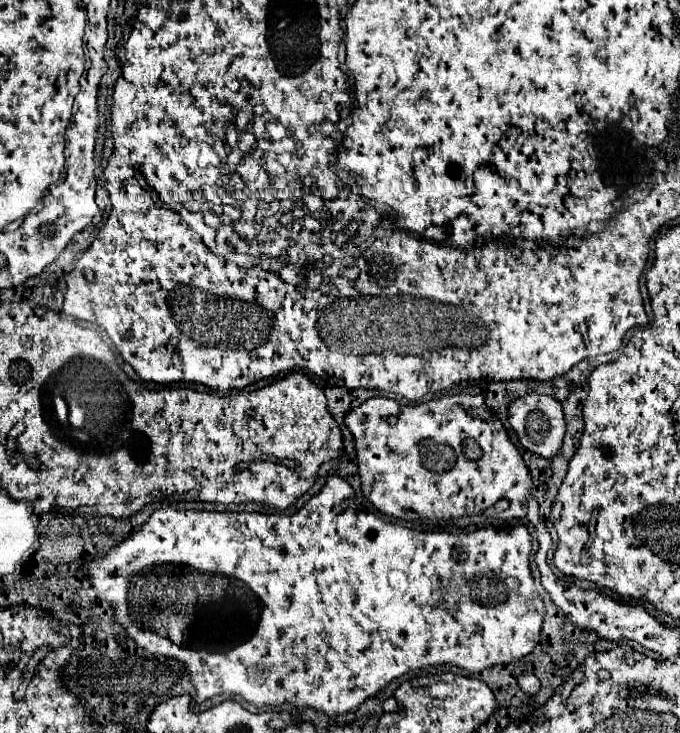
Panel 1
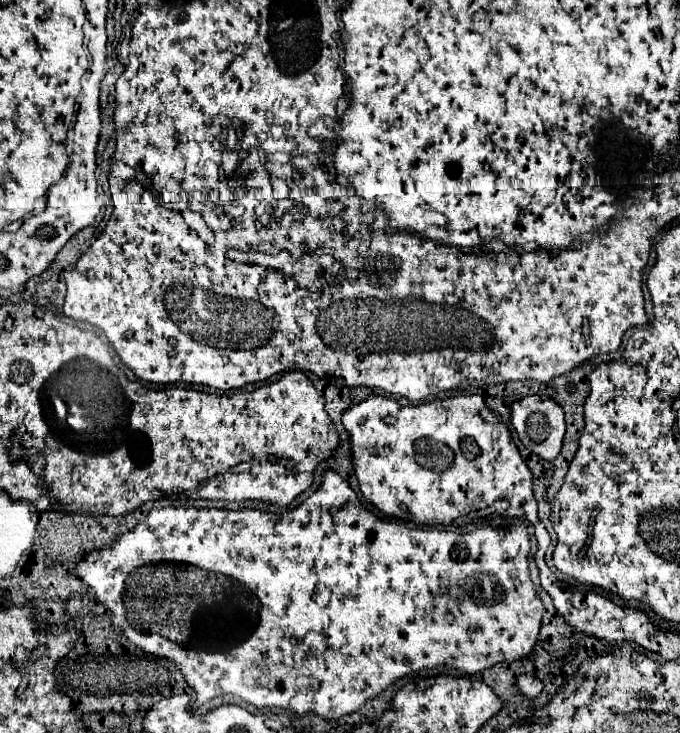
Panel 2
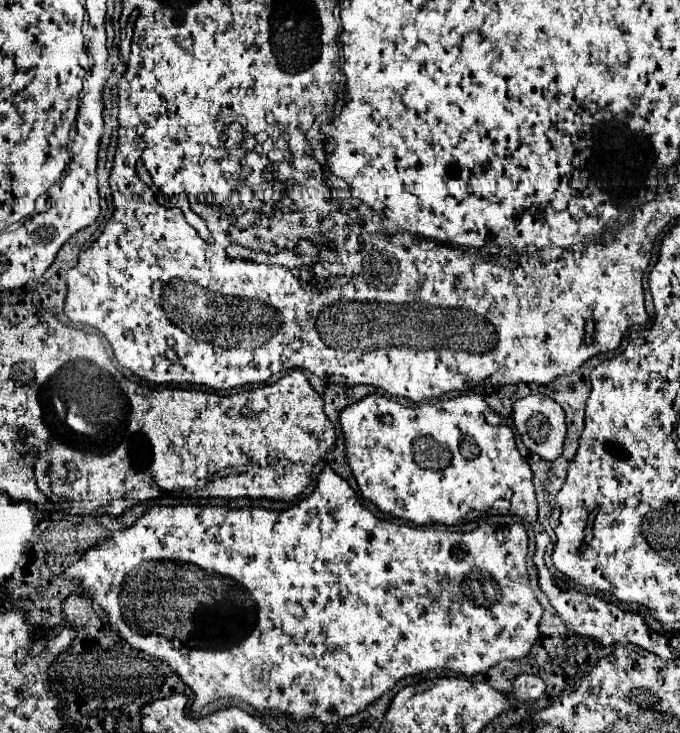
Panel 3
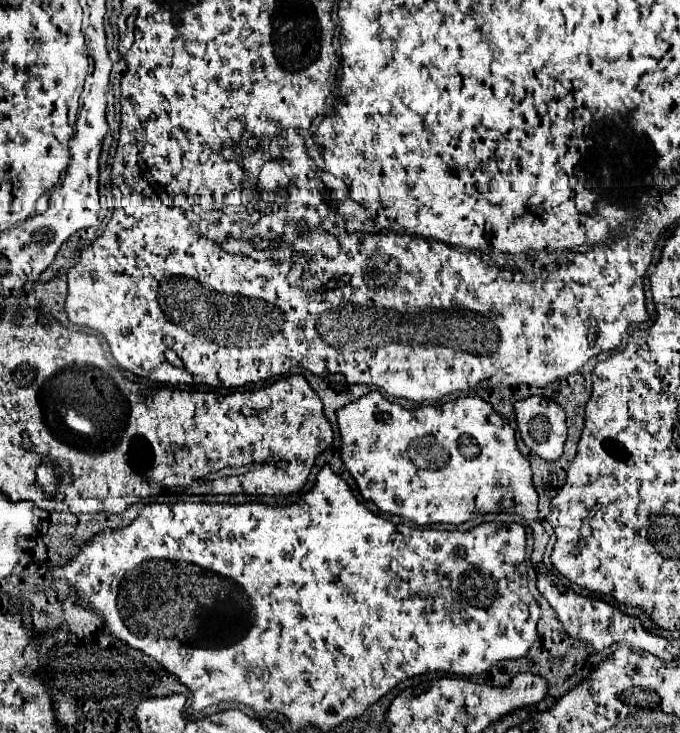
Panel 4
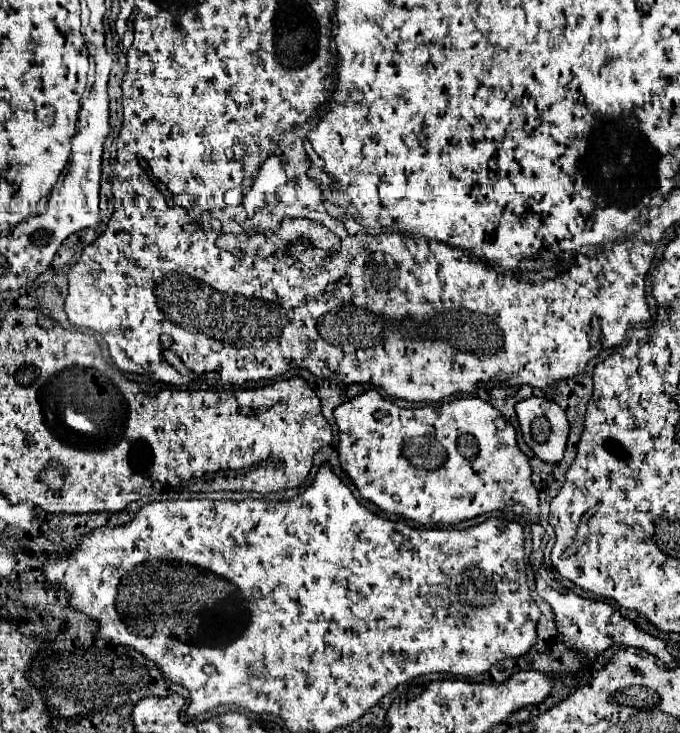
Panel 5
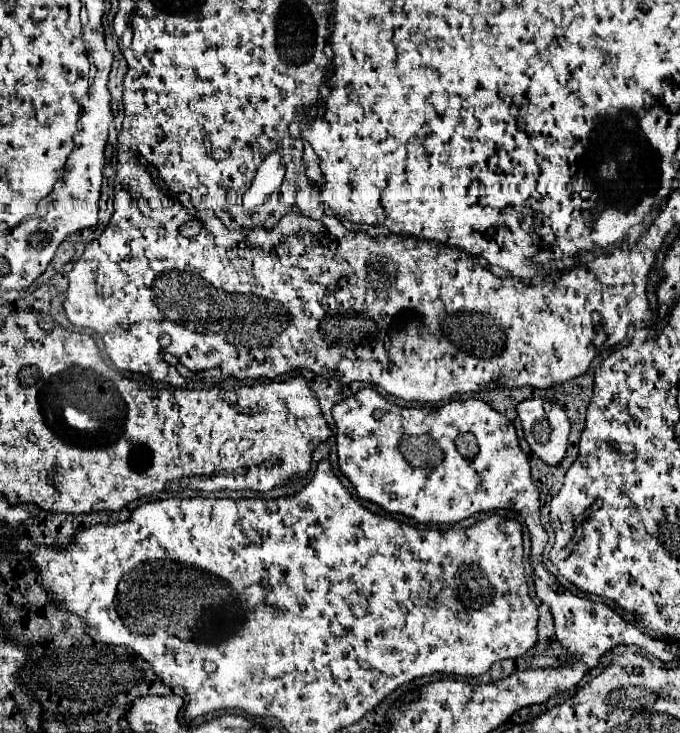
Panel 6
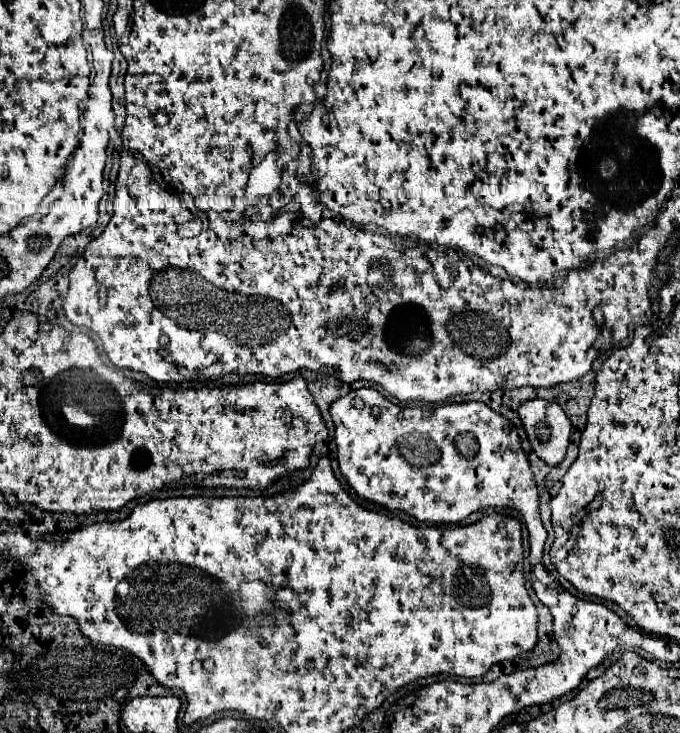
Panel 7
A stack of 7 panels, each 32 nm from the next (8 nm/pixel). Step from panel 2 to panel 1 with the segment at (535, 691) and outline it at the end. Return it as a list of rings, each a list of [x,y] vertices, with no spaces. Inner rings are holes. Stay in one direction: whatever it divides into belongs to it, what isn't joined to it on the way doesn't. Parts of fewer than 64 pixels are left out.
[[[520,674],[520,676],[518,676],[518,686],[520,686],[526,694],[534,696],[534,694],[540,690],[540,680],[538,680],[534,674]]]

